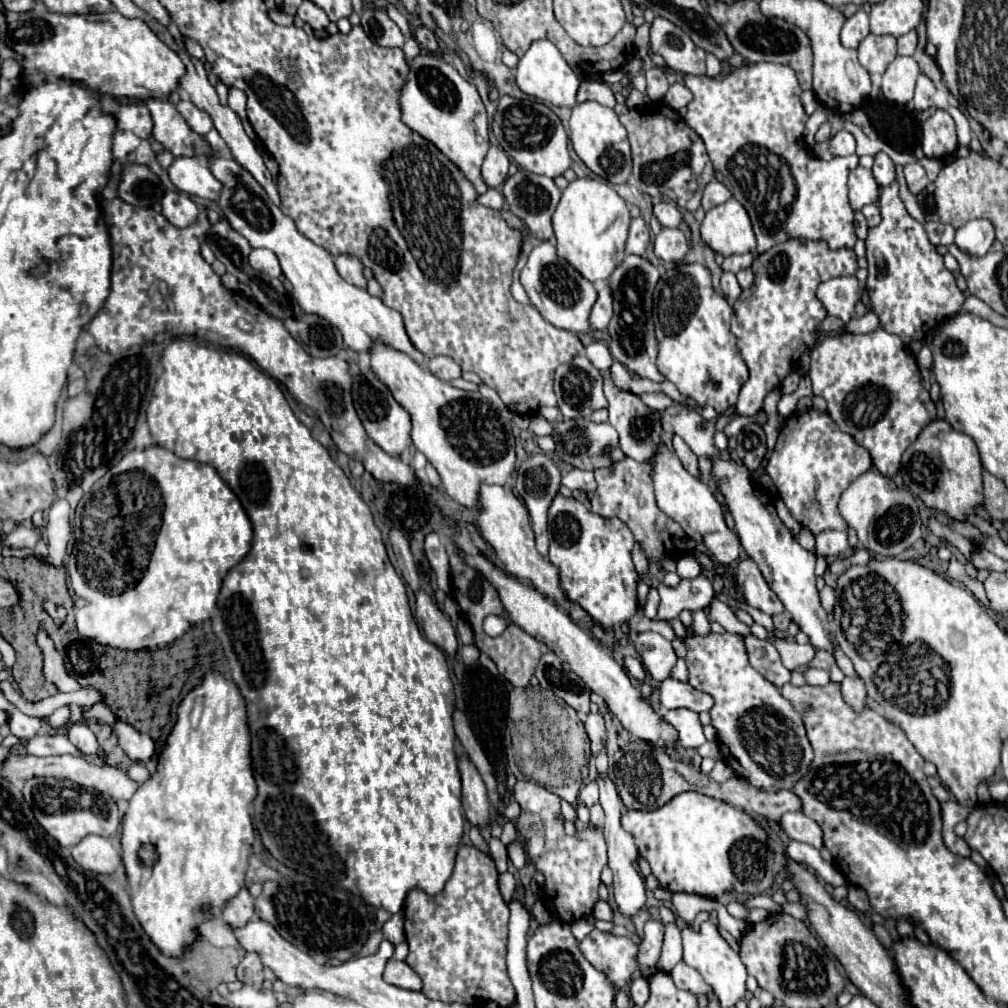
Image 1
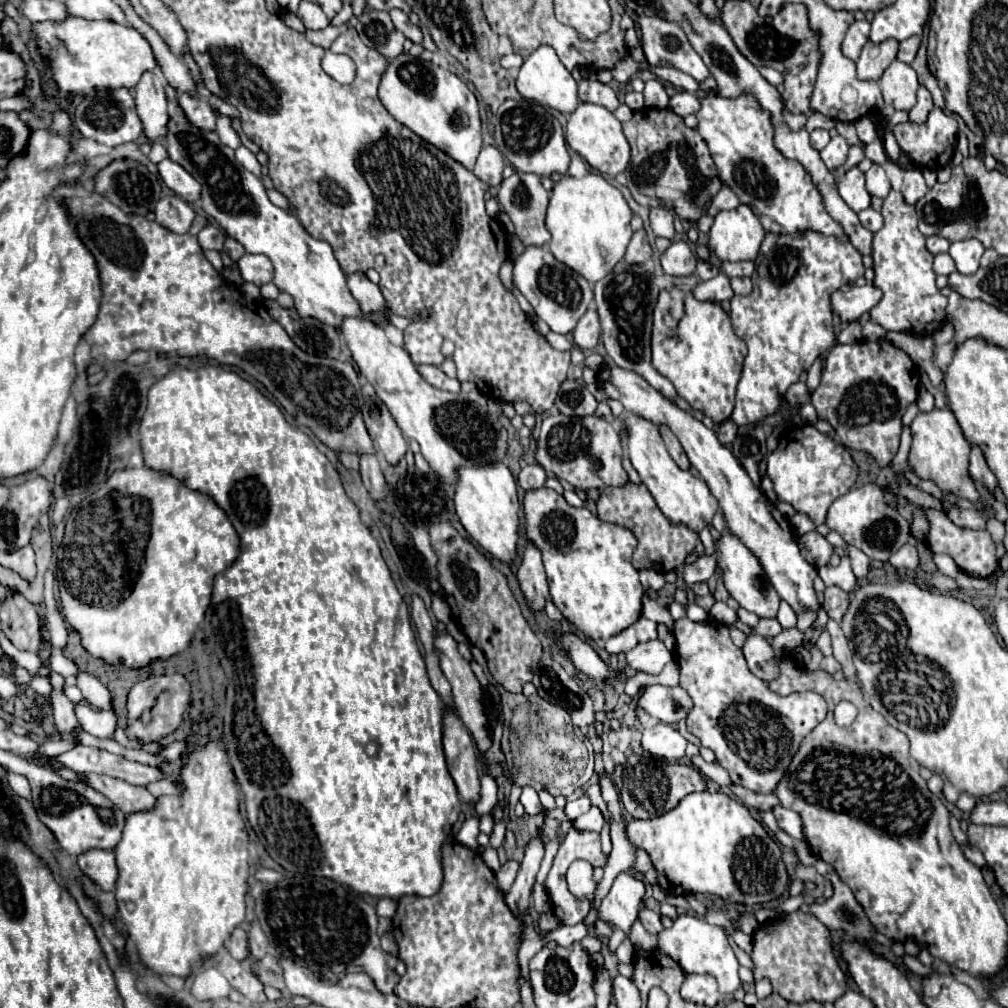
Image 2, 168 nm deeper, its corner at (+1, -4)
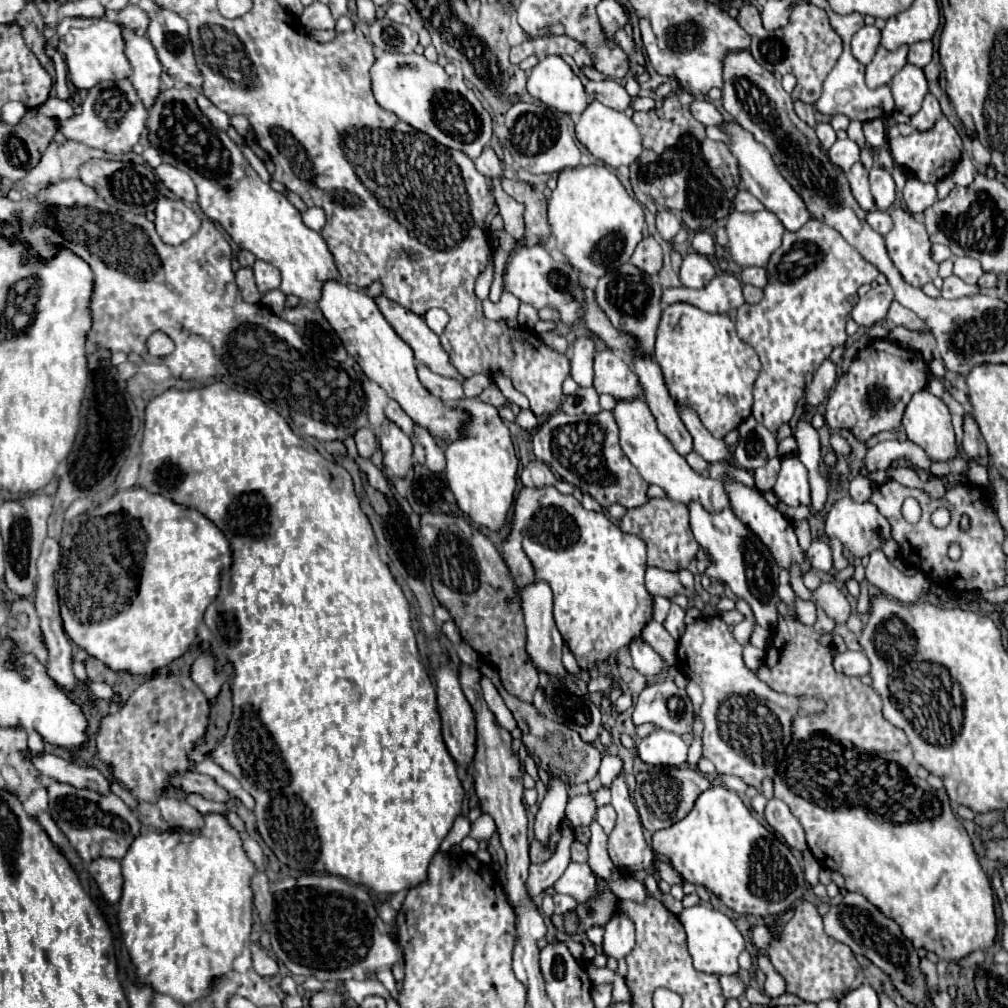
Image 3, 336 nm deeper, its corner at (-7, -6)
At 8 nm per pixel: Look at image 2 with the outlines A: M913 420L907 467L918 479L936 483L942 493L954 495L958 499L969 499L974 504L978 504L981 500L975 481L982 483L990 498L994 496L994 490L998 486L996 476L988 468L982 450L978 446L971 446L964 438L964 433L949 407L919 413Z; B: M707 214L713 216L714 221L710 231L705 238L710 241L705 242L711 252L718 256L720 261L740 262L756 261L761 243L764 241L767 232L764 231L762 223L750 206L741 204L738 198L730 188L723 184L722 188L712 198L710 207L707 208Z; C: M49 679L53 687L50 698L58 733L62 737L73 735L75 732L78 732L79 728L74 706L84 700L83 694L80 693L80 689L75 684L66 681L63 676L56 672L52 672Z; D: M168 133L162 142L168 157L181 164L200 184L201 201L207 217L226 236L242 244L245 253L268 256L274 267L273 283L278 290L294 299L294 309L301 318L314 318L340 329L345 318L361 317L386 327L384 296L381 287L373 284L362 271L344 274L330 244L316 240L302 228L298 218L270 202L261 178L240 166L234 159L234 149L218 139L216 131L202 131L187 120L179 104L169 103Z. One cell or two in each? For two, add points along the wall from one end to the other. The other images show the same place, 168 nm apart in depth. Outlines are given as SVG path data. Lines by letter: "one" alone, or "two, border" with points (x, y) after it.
A: two, border (971, 446), (968, 470), (975, 480)
B: two, border (741, 204), (732, 209), (722, 209), (713, 216)
C: two, border (66, 681), (62, 685), (62, 692), (74, 705)
D: two, border (347, 274), (345, 276), (346, 286), (351, 295), (366, 311), (376, 311), (385, 318)

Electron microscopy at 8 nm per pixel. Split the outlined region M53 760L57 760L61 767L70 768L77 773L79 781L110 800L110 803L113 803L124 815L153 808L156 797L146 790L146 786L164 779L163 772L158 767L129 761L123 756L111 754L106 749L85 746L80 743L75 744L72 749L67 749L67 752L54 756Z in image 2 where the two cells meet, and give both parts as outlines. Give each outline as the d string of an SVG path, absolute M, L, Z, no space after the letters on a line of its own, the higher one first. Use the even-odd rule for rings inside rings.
M77 743L67 752L53 757L61 767L70 768L75 773L95 772L125 780L129 784L147 786L160 779L164 779L163 772L158 767L126 760L123 756L111 754L106 749L85 746Z
M95 772L77 773L77 776L79 781L110 800L110 803L113 803L124 815L154 807L156 797L152 796L145 786L129 784L125 780Z

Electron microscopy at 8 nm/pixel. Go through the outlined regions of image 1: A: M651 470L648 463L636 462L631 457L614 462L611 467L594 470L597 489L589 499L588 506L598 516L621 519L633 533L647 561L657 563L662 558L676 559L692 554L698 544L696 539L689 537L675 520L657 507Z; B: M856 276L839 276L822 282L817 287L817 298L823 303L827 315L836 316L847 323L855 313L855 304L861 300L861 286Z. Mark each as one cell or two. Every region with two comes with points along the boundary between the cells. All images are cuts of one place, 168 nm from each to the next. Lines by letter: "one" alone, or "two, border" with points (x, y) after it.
A: one
B: one

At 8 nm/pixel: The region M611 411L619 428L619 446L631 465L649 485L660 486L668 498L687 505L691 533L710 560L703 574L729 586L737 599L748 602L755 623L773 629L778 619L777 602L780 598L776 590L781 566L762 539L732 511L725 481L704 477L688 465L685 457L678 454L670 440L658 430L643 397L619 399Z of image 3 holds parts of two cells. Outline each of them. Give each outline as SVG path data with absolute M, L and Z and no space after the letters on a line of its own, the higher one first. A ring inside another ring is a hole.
M643 397L619 399L611 411L619 428L619 446L623 454L649 485L660 486L666 491L667 497L675 502L687 505L694 499L709 511L720 511L730 505L725 481L704 477L688 465L685 457L678 454L670 440L658 430Z
M691 499L691 502L687 503L687 510L691 533L700 545L700 550L706 551L705 556L710 560L703 574L729 586L737 599L748 602L755 623L766 629L773 629L778 619L777 602L780 598L776 590L779 586L778 572L781 569L774 555L765 543L762 543L762 539L734 514L731 505L720 511L709 511L702 507L700 502Z

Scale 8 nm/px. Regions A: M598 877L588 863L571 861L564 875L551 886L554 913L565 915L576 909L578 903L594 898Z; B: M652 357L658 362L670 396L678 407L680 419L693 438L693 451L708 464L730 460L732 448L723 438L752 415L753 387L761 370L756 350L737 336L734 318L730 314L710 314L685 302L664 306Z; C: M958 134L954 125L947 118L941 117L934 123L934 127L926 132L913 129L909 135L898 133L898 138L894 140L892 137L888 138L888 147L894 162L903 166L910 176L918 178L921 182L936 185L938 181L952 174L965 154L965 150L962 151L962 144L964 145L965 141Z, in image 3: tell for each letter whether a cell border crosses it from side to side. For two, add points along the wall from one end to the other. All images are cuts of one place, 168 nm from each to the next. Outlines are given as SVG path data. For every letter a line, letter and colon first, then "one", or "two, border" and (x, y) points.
A: two, border (551, 892), (568, 894), (578, 902)
B: two, border (678, 407), (681, 405), (689, 407), (715, 437), (722, 439)
C: one

